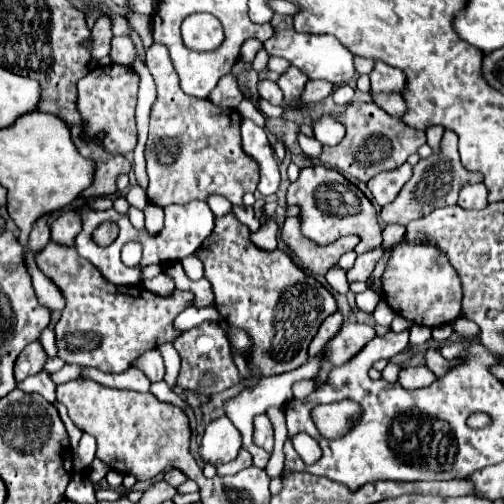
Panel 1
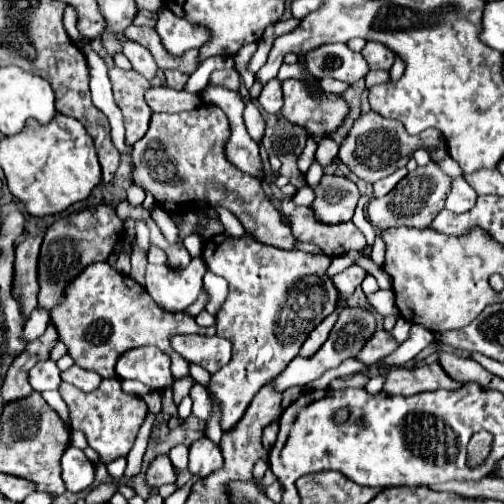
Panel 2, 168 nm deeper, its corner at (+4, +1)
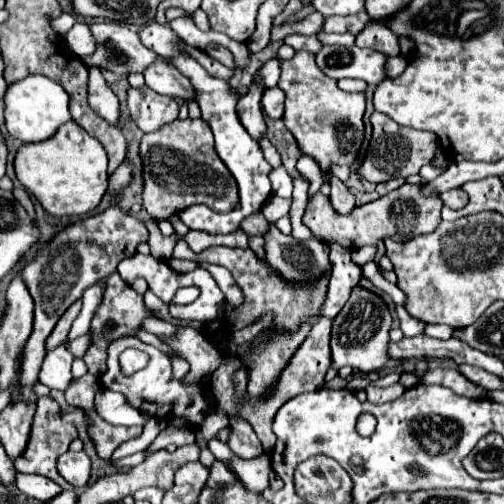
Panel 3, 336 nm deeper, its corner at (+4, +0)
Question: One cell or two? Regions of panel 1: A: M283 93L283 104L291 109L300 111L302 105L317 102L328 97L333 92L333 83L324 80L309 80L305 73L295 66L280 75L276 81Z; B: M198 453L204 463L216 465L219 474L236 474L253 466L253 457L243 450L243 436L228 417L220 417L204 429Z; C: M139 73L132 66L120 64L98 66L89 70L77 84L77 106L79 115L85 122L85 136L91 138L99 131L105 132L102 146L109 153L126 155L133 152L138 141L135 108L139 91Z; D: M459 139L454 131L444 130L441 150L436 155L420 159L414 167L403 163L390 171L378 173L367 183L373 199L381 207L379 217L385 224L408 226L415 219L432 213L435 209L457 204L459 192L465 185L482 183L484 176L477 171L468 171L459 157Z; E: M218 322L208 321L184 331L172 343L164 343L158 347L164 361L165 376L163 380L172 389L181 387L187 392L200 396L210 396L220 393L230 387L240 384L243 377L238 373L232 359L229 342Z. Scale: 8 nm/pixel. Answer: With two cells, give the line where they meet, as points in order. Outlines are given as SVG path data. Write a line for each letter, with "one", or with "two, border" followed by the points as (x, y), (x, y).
A: two, border (309, 80), (304, 85), (300, 95), (302, 104)
B: two, border (241, 448), (229, 462), (218, 466)
C: one
D: two, border (413, 167), (410, 177), (403, 184), (398, 194), (381, 207)
E: two, border (173, 344), (180, 357), (180, 368), (176, 376), (177, 385)

